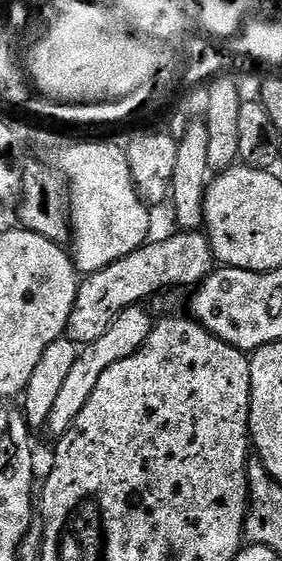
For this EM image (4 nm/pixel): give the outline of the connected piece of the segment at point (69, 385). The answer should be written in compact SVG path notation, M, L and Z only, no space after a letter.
M145 305L130 306L124 312L116 316L114 323L100 336L100 340L92 340L92 344L81 347L76 356L76 364L72 364L72 369L68 372L68 377L64 379L64 384L54 403L51 414L45 424L47 431L51 430L54 436L61 436L76 424L76 416L80 416L80 411L84 409L84 404L88 404L93 390L96 389L96 383L112 364L120 360L130 358L139 350L140 347L148 340L152 329L152 317L146 311Z

